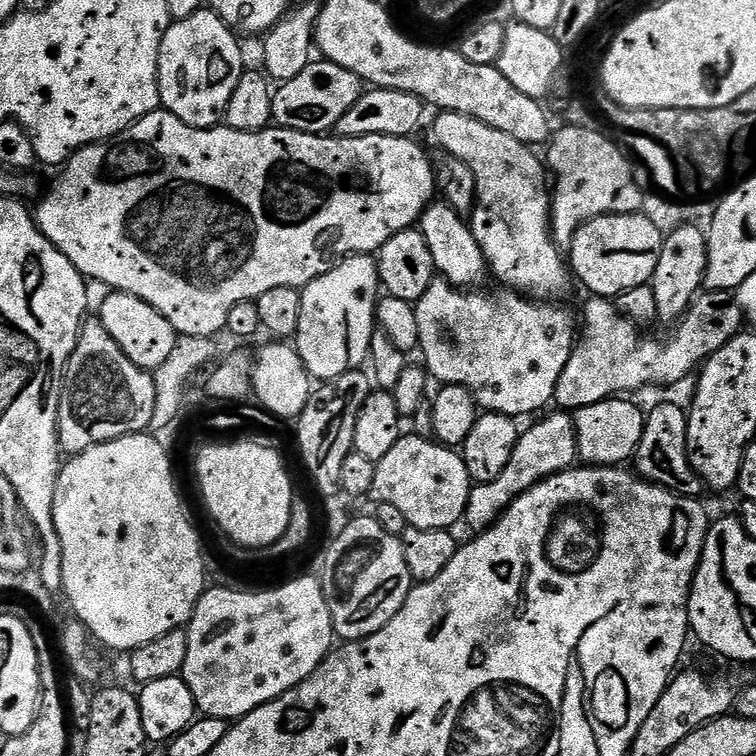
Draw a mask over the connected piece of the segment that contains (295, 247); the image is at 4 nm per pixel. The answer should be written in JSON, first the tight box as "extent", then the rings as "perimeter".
{"extent":[34,110,437,337],"perimeter":[[[157,110],[146,114],[138,122],[130,125],[126,131],[121,132],[119,136],[105,140],[103,144],[87,144],[86,147],[78,149],[68,157],[66,163],[59,169],[60,177],[56,180],[56,185],[53,186],[52,192],[48,192],[44,196],[44,201],[37,208],[34,208],[34,219],[37,226],[40,228],[40,233],[49,240],[62,254],[66,254],[66,258],[70,258],[70,262],[79,270],[89,281],[97,280],[100,284],[105,284],[105,289],[125,292],[126,294],[134,294],[138,298],[142,298],[142,302],[150,302],[150,306],[154,306],[154,310],[158,310],[158,314],[162,314],[162,318],[166,318],[166,322],[170,322],[170,326],[174,326],[177,334],[182,336],[211,336],[219,337],[219,332],[223,333],[228,327],[228,315],[230,310],[234,310],[234,306],[238,302],[246,302],[247,300],[257,300],[262,294],[266,294],[266,290],[274,290],[278,286],[290,286],[291,288],[303,289],[304,285],[308,284],[314,278],[318,278],[322,274],[326,274],[332,269],[332,265],[337,263],[338,258],[347,258],[350,256],[359,256],[361,254],[376,254],[386,242],[390,242],[390,238],[394,238],[394,234],[398,234],[402,230],[413,227],[424,215],[429,204],[433,203],[434,197],[437,195],[436,176],[432,173],[432,157],[420,144],[415,144],[415,139],[406,136],[337,136],[335,134],[321,134],[315,136],[309,132],[299,132],[298,130],[290,130],[279,126],[269,126],[262,132],[243,132],[242,130],[234,130],[227,126],[217,126],[214,128],[195,128],[194,126],[186,126],[186,122],[182,122],[182,118],[178,118],[174,114]]]}

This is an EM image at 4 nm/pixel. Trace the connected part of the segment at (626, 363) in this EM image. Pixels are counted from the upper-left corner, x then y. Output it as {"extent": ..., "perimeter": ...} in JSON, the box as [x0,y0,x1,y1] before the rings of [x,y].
{"extent":[553,291,745,412],"perimeter":[[[705,291],[693,300],[668,341],[650,338],[639,342],[637,325],[621,315],[619,307],[609,297],[592,296],[588,300],[576,345],[558,378],[553,396],[555,405],[567,412],[646,386],[674,384],[720,350],[745,323],[744,312],[733,293]]]}

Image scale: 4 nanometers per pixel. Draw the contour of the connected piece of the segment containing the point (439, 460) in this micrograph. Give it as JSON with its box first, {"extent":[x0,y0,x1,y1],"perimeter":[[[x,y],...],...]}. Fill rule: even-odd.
{"extent":[370,434,474,530],"perimeter":[[[413,434],[401,435],[399,442],[386,454],[386,458],[375,461],[374,486],[370,496],[376,504],[389,504],[406,514],[406,522],[422,530],[439,528],[455,529],[456,523],[464,520],[464,511],[472,493],[474,482],[466,470],[466,462],[459,451],[445,446],[435,439],[424,440]]]}

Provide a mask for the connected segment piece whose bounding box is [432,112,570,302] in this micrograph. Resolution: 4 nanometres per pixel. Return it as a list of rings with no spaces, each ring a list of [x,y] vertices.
[[[440,112],[437,117],[432,124],[432,132],[440,143],[437,145],[443,151],[454,154],[454,158],[462,158],[462,162],[474,170],[476,206],[470,213],[470,227],[491,275],[496,275],[504,283],[501,285],[537,301],[548,302],[560,298],[556,296],[567,290],[570,268],[565,257],[564,260],[560,257],[561,249],[554,239],[550,176],[545,161],[541,157],[539,160],[529,145],[518,142],[518,138],[510,138],[510,134],[502,134],[502,130],[494,130],[494,126],[486,122],[478,122],[457,112]]]

